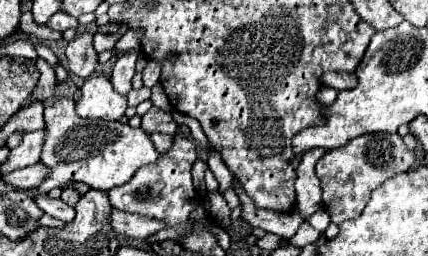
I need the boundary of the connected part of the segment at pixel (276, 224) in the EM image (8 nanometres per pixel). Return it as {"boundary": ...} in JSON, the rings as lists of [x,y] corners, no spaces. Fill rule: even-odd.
{"boundary":[[[235,179],[235,193],[239,195],[239,201],[243,205],[243,217],[253,225],[253,227],[261,227],[269,233],[275,233],[283,239],[291,239],[297,231],[297,227],[303,223],[303,217],[299,215],[297,209],[293,209],[291,213],[277,213],[277,211],[259,211],[255,209],[253,201],[243,193],[239,181]]]}

